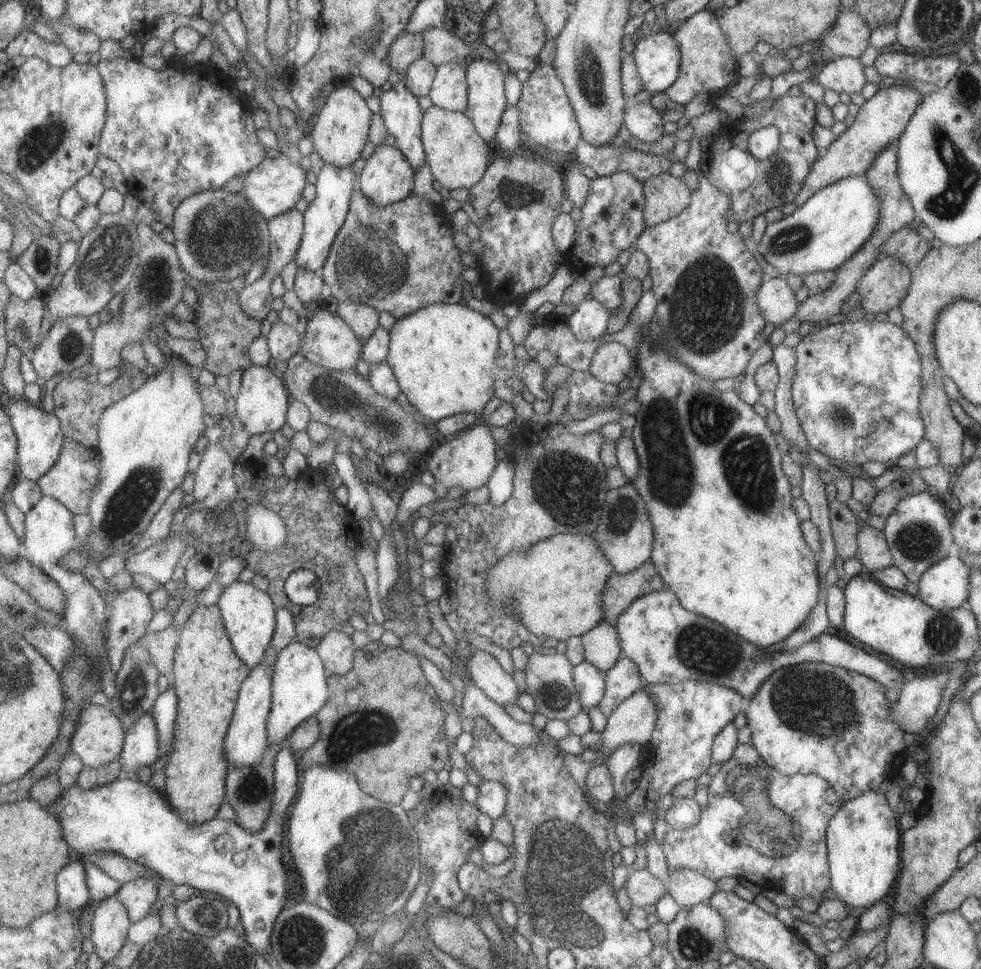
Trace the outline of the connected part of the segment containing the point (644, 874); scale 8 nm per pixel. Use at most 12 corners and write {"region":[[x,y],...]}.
{"region":[[627,868],[624,889],[632,906],[651,906],[666,884],[646,868]]}

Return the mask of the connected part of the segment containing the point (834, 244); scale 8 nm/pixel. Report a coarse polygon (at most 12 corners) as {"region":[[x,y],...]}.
{"region":[[864,175],[767,223],[756,249],[783,277],[835,271],[870,237]]}

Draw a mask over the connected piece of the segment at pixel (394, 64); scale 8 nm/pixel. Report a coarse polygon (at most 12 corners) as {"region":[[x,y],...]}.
{"region":[[401,33],[390,46],[392,70],[405,78],[424,56],[423,33]]}

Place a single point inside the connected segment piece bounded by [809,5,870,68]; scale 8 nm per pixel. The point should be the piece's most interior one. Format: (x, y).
(848, 36)

